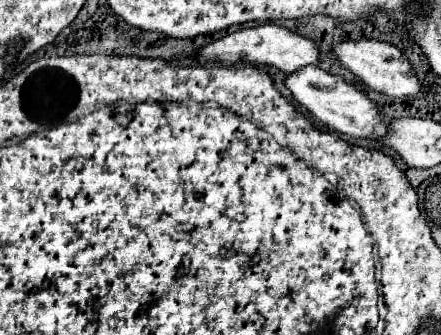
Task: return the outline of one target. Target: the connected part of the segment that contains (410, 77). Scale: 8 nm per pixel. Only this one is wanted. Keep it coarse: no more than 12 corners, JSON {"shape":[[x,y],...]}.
{"shape":[[381,40],[335,44],[365,86],[393,98],[425,96],[397,46]]}

